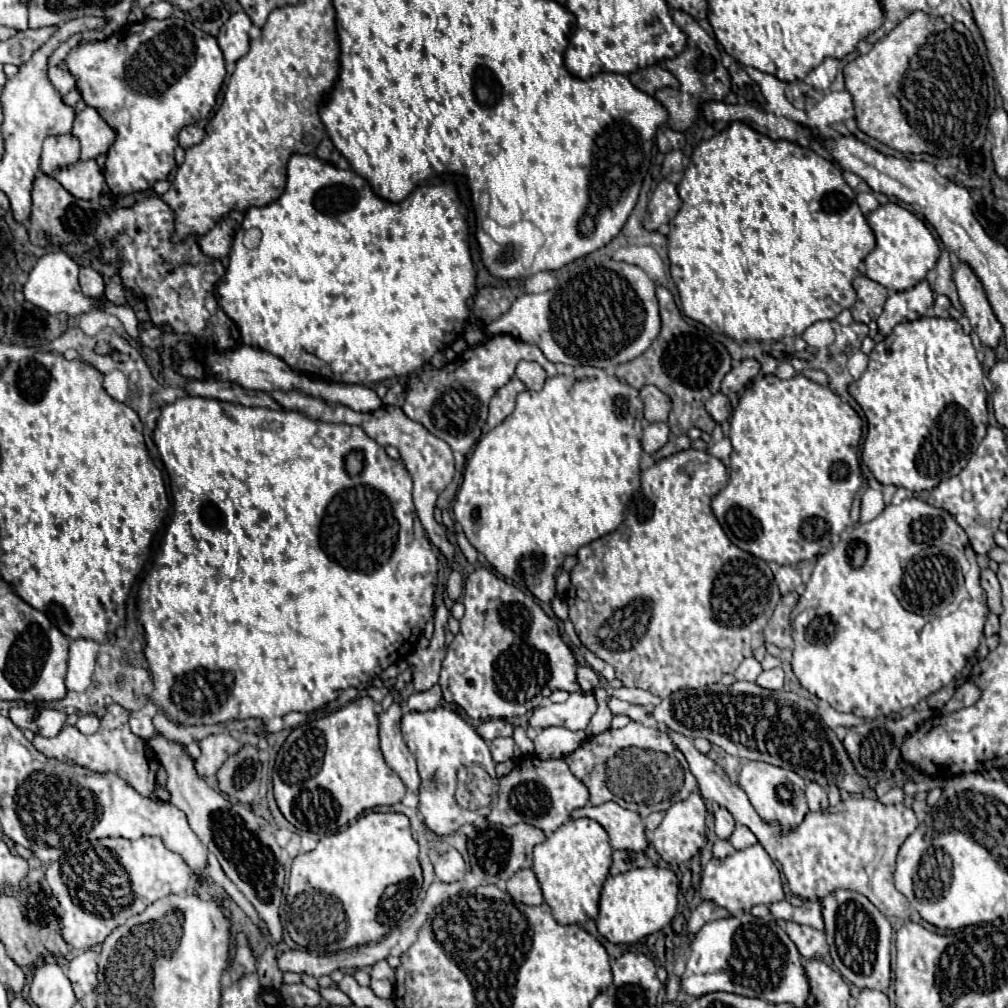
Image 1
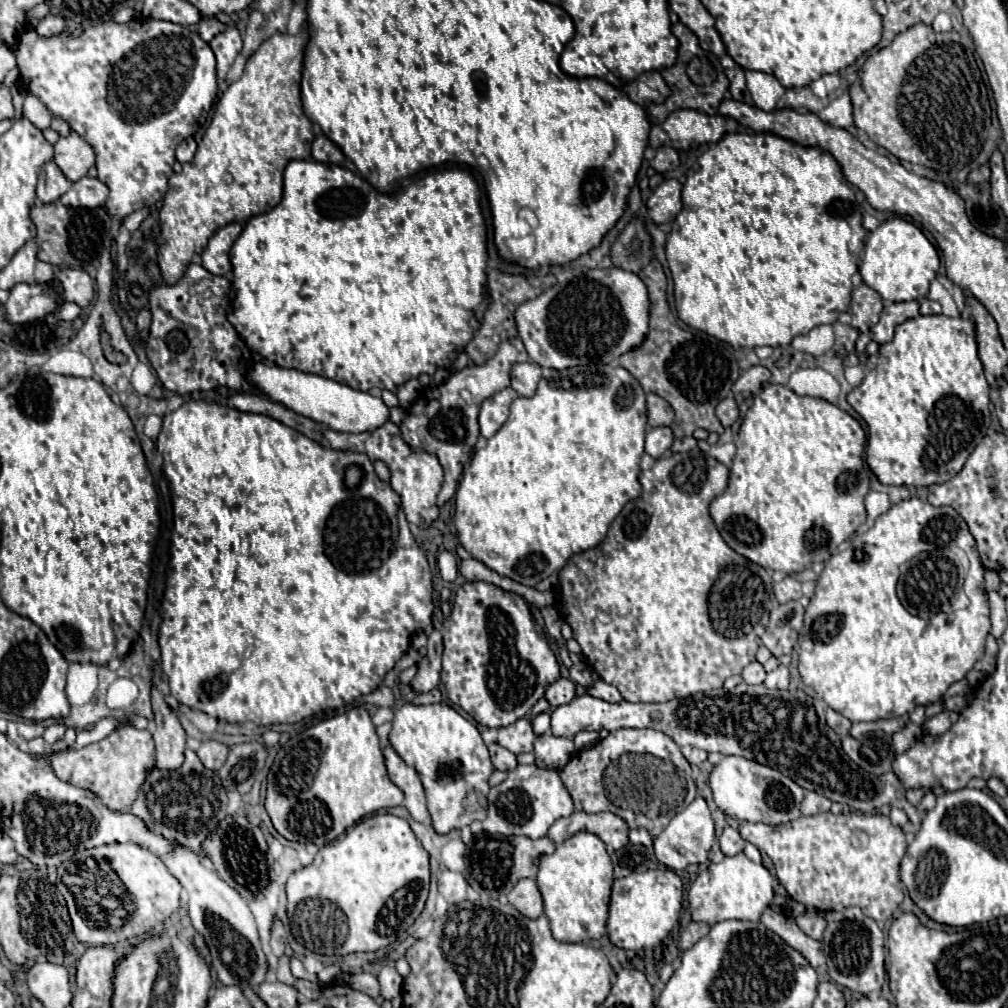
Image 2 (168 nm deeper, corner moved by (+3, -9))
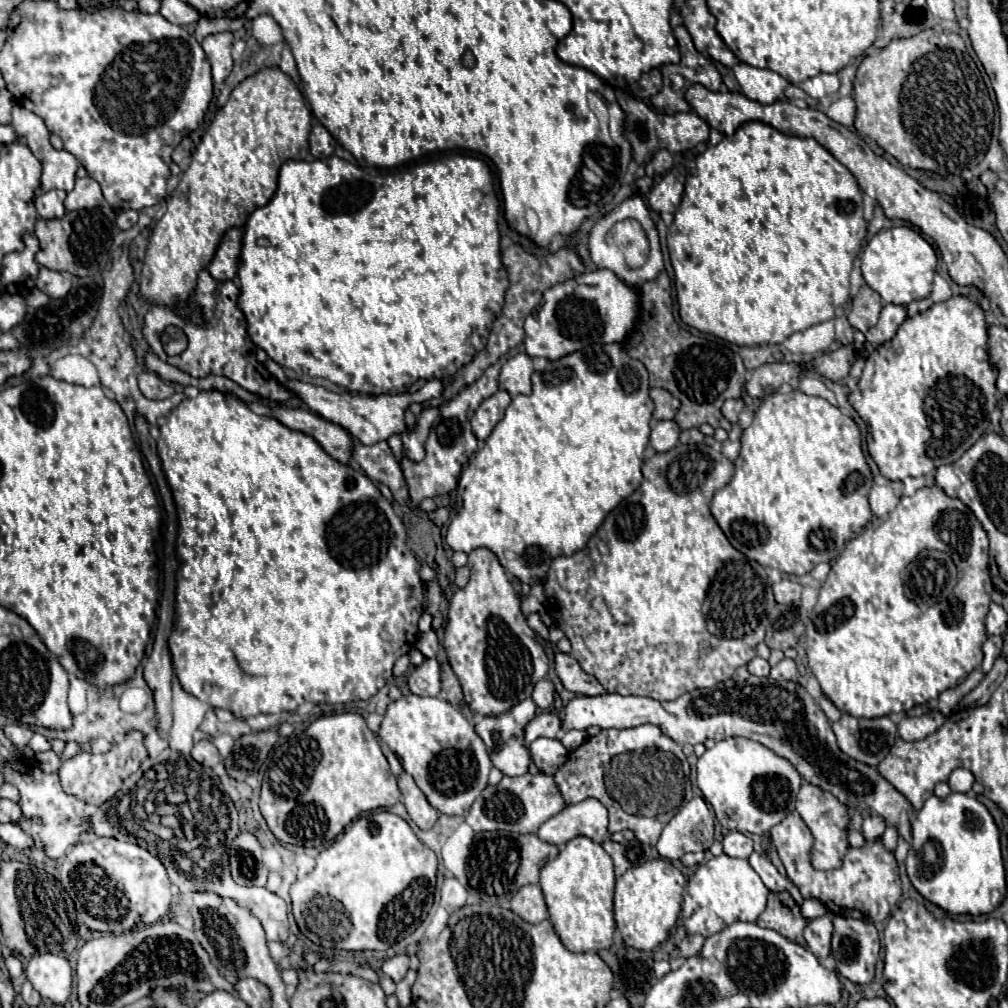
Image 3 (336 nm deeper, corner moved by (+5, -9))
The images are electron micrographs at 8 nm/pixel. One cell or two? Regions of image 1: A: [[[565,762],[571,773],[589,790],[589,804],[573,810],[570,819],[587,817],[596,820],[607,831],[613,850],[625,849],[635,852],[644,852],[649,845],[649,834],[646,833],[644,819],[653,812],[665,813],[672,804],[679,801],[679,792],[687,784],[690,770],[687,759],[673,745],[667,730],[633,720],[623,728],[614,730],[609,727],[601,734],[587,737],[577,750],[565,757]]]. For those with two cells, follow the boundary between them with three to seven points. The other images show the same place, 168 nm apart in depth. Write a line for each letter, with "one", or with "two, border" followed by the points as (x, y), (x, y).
A: two, border (589, 804), (598, 805), (611, 800), (622, 807), (635, 811), (643, 819)

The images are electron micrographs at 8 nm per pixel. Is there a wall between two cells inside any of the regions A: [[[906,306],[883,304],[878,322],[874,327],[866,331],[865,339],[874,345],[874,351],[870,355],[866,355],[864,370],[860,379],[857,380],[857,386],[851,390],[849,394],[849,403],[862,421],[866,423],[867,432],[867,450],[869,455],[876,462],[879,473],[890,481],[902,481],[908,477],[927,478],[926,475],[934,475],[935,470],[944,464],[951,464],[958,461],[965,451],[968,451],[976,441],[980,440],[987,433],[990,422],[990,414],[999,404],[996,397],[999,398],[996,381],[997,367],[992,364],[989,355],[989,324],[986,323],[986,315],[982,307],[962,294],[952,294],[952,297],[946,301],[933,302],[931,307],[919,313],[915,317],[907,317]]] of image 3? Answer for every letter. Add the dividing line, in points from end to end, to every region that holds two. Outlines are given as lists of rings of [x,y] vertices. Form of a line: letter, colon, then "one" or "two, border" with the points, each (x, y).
A: two, border (907, 318), (899, 325), (891, 338), (874, 345)

